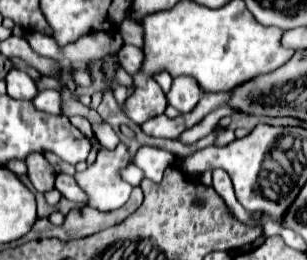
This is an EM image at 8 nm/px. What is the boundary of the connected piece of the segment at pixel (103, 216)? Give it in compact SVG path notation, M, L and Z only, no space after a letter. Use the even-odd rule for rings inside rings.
M133 188L131 200L123 208L119 208L119 210L99 212L99 210L95 210L91 206L83 206L79 210L71 210L65 216L63 228L59 228L59 236L71 236L71 240L75 240L75 238L87 238L87 236L91 236L95 232L101 232L101 230L109 228L109 226L121 224L141 204L143 204L143 190L141 188Z

